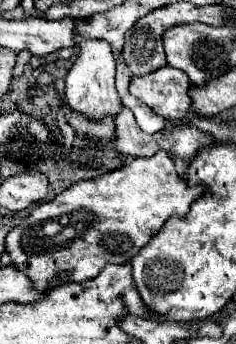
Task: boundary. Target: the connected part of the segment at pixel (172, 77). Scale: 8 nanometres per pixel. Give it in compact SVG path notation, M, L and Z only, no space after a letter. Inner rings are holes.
M161 67L145 77L131 77L129 93L151 107L157 115L169 121L179 121L189 111L189 85L191 81L187 81L187 73Z

